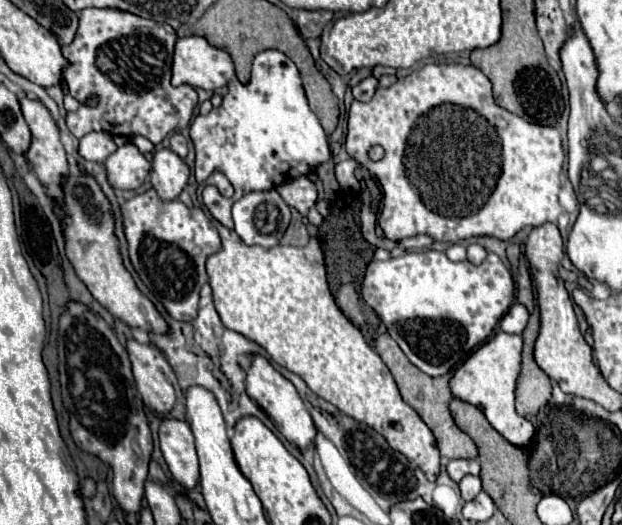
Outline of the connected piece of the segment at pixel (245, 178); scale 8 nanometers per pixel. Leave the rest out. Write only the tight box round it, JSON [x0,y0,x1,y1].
[191,51,331,229]

